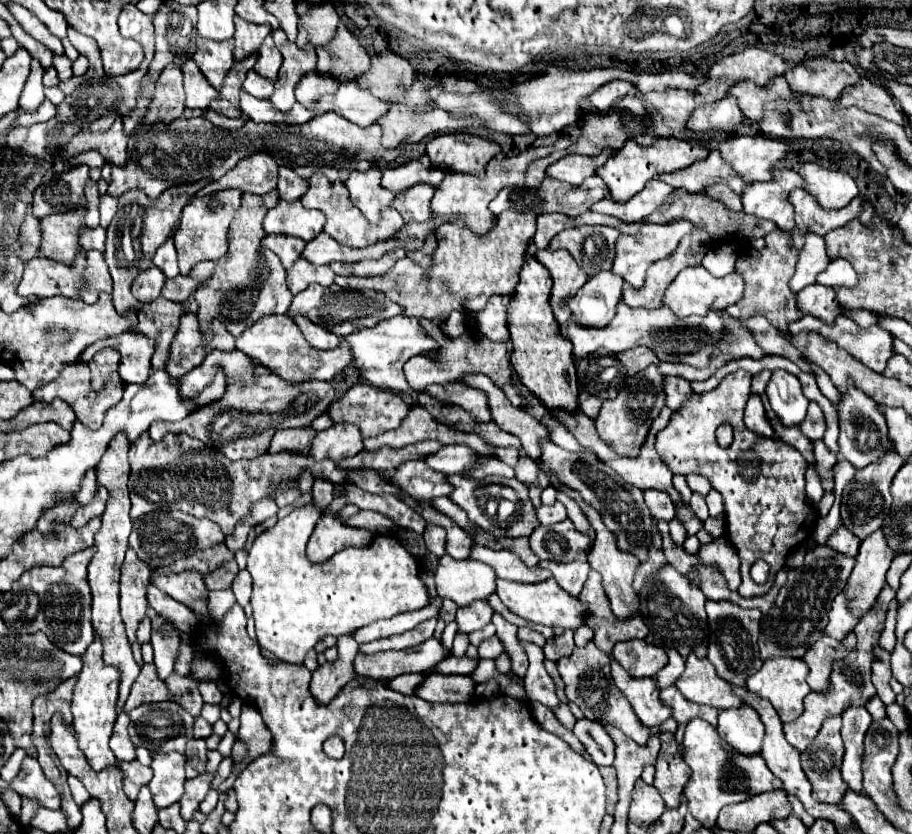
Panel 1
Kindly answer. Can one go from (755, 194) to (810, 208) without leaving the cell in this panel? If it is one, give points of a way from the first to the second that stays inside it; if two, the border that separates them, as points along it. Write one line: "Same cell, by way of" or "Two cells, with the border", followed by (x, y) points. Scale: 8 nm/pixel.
Two cells, with the border (796, 229), (794, 206), (792, 205), (789, 196), (790, 193), (793, 193), (797, 188), (803, 189)

